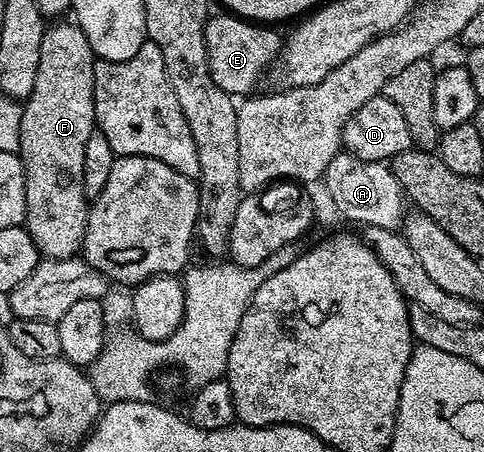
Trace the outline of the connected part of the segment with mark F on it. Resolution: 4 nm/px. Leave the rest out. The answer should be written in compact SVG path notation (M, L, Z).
M55 22L52 26L44 27L41 38L41 62L37 62L37 79L33 81L33 90L27 95L25 103L22 105L22 116L20 118L20 140L17 149L19 156L23 159L23 169L25 170L25 202L27 203L27 218L25 227L27 233L33 238L37 246L40 257L48 260L64 260L70 256L75 256L83 247L85 230L87 229L87 214L89 211L89 198L85 194L83 185L83 171L85 170L85 142L89 142L89 134L96 131L95 122L95 65L96 54L89 46L89 38L79 29L74 22Z

